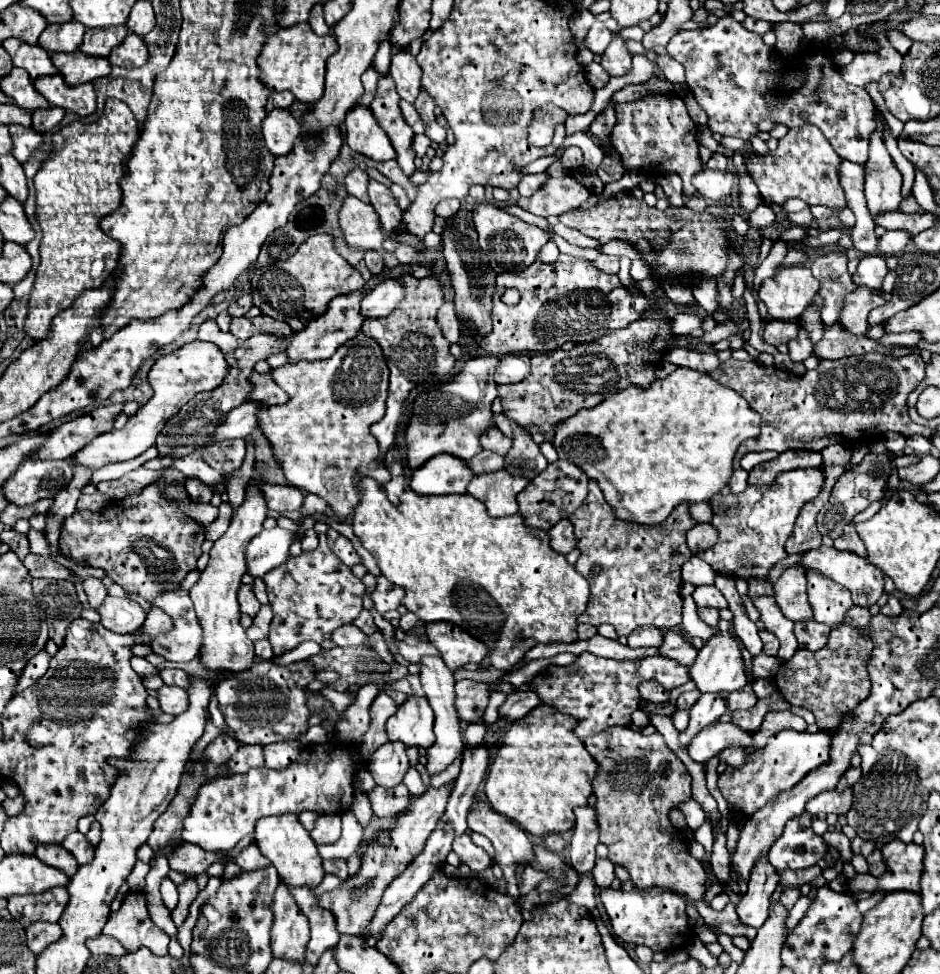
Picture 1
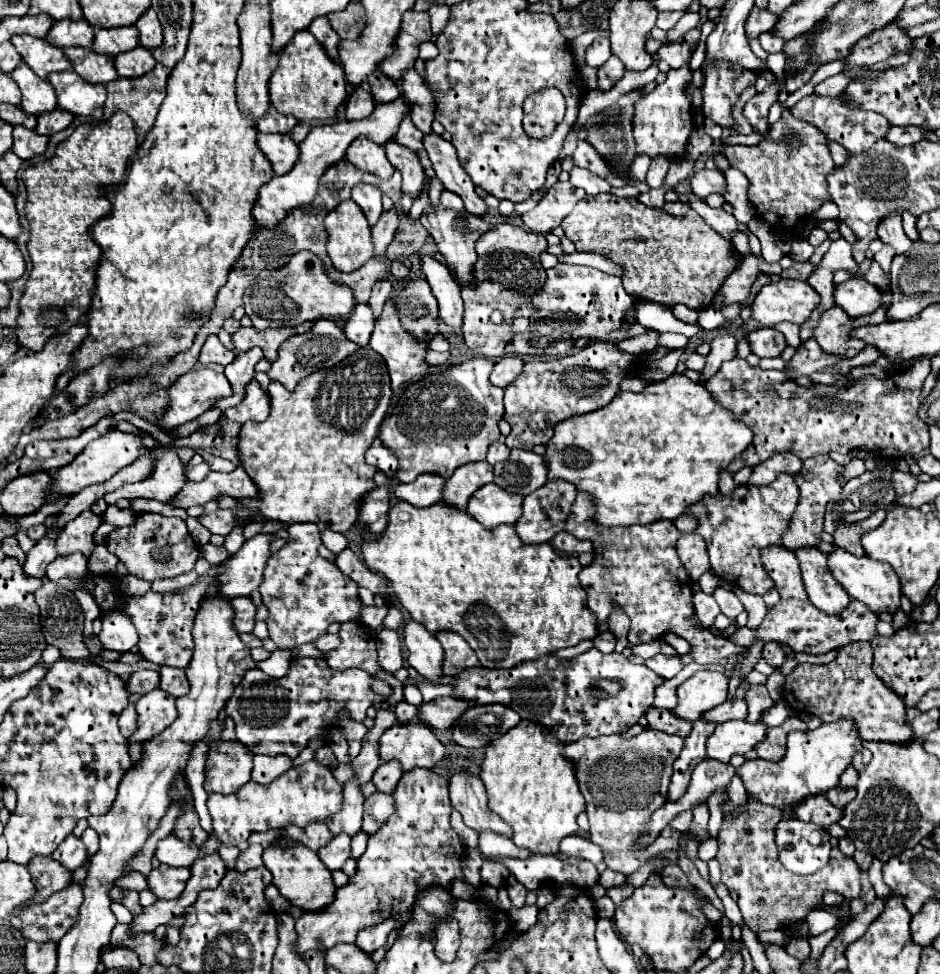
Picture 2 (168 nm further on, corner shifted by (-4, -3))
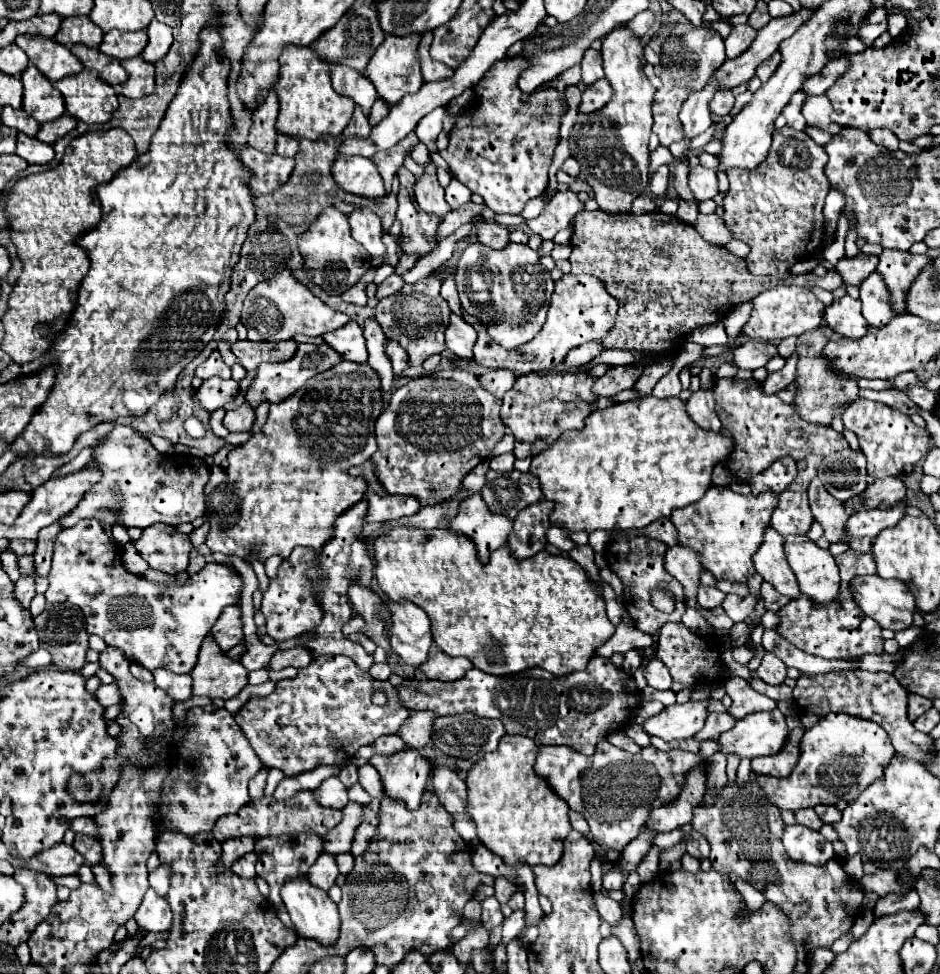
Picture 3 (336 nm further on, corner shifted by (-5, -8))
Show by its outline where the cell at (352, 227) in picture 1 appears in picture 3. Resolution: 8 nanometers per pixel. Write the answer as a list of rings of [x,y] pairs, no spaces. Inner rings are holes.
[[[333,206],[325,208],[311,222],[311,226],[299,236],[297,244],[299,244],[299,254],[303,256],[303,268],[309,276],[309,280],[315,286],[319,286],[331,294],[341,296],[351,286],[355,286],[361,280],[361,276],[369,270],[371,256],[367,254],[367,250],[363,250],[363,246],[359,246],[359,242],[355,242],[351,238],[351,228],[349,228],[347,216],[341,214]]]

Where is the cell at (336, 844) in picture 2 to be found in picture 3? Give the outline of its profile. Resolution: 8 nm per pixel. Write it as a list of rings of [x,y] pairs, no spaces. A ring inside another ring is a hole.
[[[321,854],[317,858],[317,862],[311,866],[307,878],[309,882],[315,886],[315,888],[321,888],[321,890],[329,890],[333,884],[335,884],[335,878],[339,876],[339,870],[337,870],[337,864],[335,864],[335,858],[329,856],[329,854]]]

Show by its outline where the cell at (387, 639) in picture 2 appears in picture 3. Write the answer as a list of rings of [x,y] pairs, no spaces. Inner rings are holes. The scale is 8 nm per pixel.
[[[383,662],[383,664],[373,664],[373,666],[369,668],[369,674],[371,674],[371,678],[375,678],[375,680],[389,680],[391,668],[389,668],[387,662]]]

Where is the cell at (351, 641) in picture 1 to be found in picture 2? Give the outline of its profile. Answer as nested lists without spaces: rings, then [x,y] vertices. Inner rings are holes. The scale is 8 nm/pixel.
[[[326,635],[326,637],[322,637],[322,641],[316,641],[314,643],[320,651],[332,651],[332,649],[336,649],[336,647],[340,647],[340,637],[338,635]]]

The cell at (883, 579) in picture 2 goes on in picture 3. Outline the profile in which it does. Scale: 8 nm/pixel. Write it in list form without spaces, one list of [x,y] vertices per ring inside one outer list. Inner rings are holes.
[[[863,576],[851,582],[851,592],[855,594],[859,608],[879,622],[881,628],[899,632],[913,624],[917,606],[911,590],[907,590],[903,582],[885,580],[881,576]]]

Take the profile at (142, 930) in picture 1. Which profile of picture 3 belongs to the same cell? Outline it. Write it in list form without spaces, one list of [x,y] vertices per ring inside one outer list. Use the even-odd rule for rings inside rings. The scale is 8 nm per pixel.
[[[95,864],[91,866],[93,874],[95,874],[95,880],[99,886],[103,886],[103,890],[111,890],[111,880],[107,880],[107,870],[101,866],[101,864]]]

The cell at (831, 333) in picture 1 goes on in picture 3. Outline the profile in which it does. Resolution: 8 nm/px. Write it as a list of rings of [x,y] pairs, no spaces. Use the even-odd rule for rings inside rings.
[[[795,356],[787,358],[787,362],[781,370],[777,370],[765,378],[765,382],[761,384],[763,392],[765,394],[777,394],[785,386],[789,386],[793,382],[793,378],[795,378]]]

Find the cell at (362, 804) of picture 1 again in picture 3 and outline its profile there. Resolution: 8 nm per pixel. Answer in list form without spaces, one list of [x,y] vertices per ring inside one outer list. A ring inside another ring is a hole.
[[[339,854],[339,856],[335,856],[335,862],[337,862],[337,868],[341,874],[349,874],[353,870],[355,858],[351,854]]]

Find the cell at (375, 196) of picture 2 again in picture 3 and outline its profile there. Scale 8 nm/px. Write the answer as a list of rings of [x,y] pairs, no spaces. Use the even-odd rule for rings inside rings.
[[[355,210],[349,216],[351,224],[351,236],[371,254],[371,256],[383,256],[385,244],[381,242],[383,228],[381,220],[371,210]]]

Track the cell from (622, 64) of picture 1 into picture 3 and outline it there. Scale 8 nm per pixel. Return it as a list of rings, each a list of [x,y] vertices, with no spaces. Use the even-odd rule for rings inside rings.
[[[599,80],[583,90],[583,98],[579,104],[579,112],[591,114],[601,110],[611,98],[611,86],[607,86],[607,80]]]

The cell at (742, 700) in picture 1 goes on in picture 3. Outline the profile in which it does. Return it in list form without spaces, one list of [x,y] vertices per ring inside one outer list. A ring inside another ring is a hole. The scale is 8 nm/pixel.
[[[709,714],[705,720],[705,726],[695,734],[695,740],[717,740],[723,732],[731,730],[735,726],[735,718],[731,714]]]

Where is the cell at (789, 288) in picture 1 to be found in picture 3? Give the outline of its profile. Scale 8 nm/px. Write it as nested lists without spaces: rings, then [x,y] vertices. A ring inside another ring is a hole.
[[[777,286],[771,288],[759,296],[753,298],[753,310],[751,318],[745,324],[743,332],[749,338],[755,340],[765,340],[771,344],[777,344],[783,338],[789,336],[801,336],[809,330],[815,330],[821,326],[821,312],[823,312],[823,302],[817,300],[817,296],[809,288],[797,288],[797,286]]]

